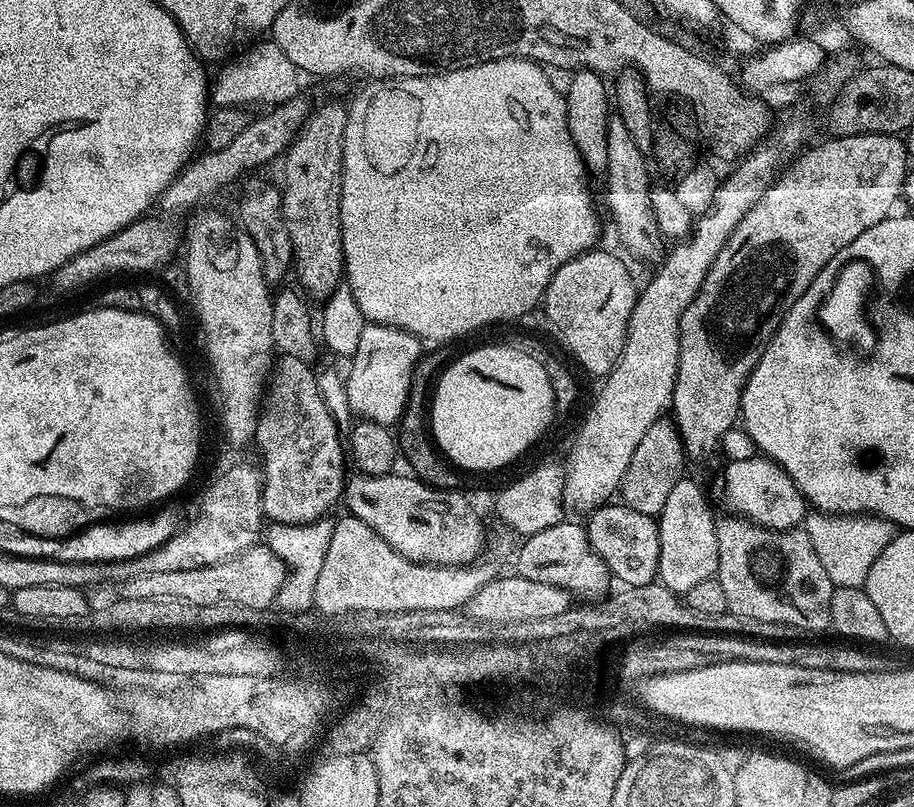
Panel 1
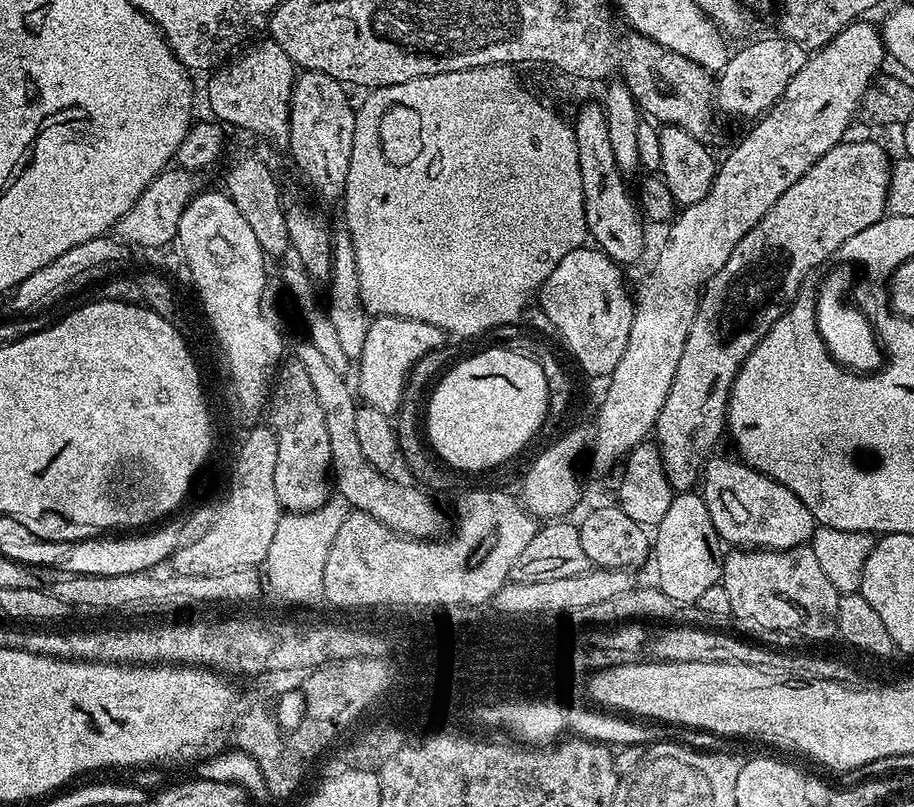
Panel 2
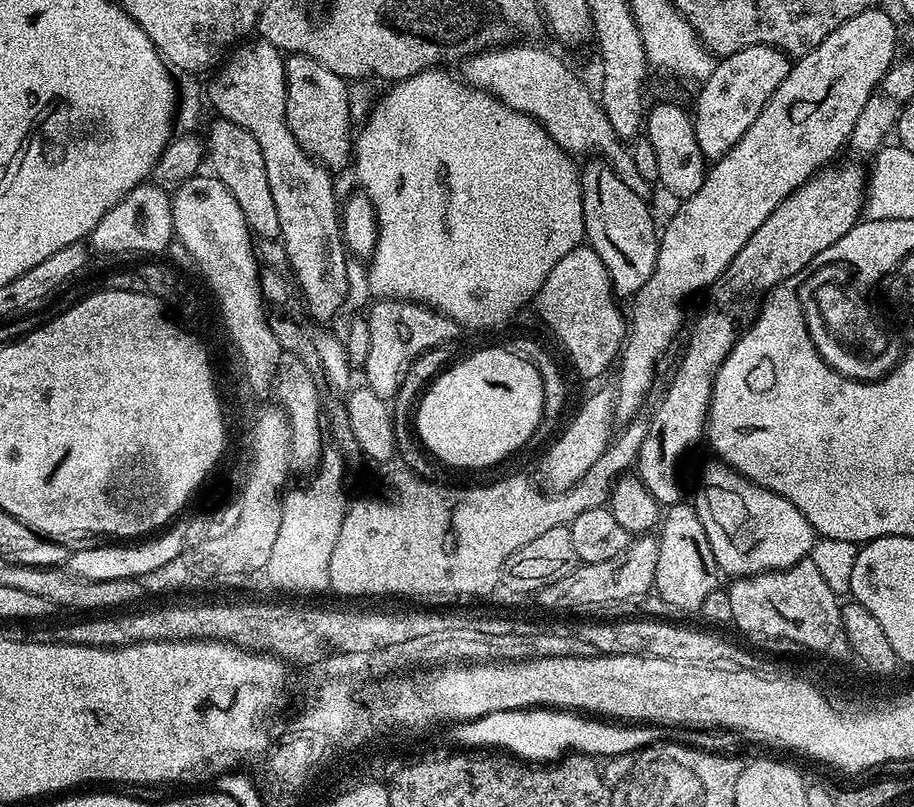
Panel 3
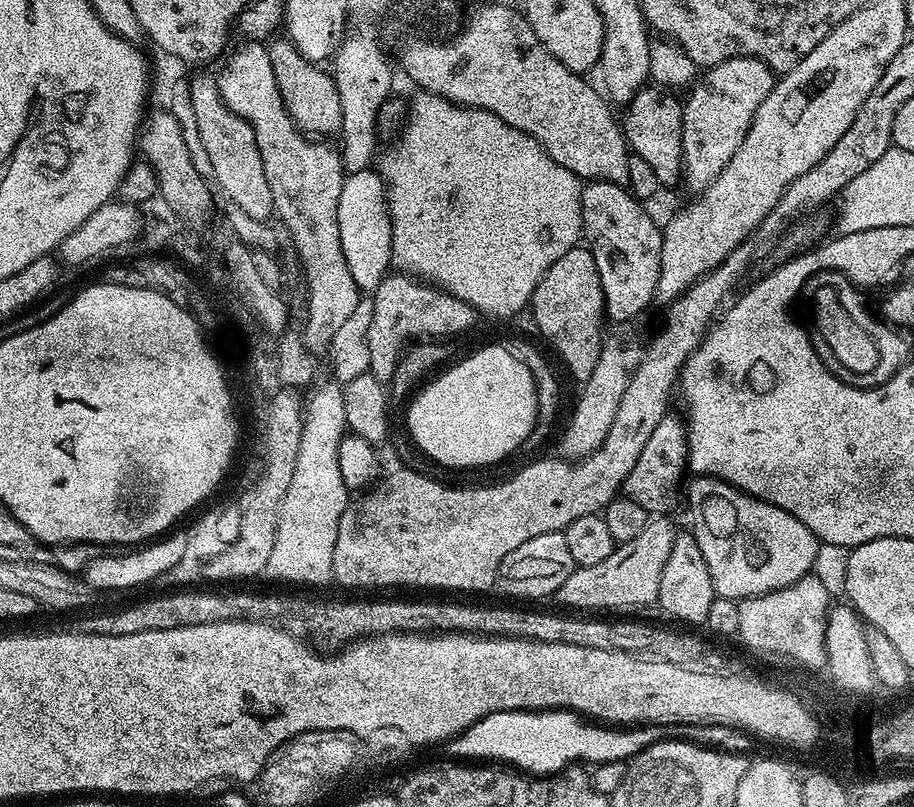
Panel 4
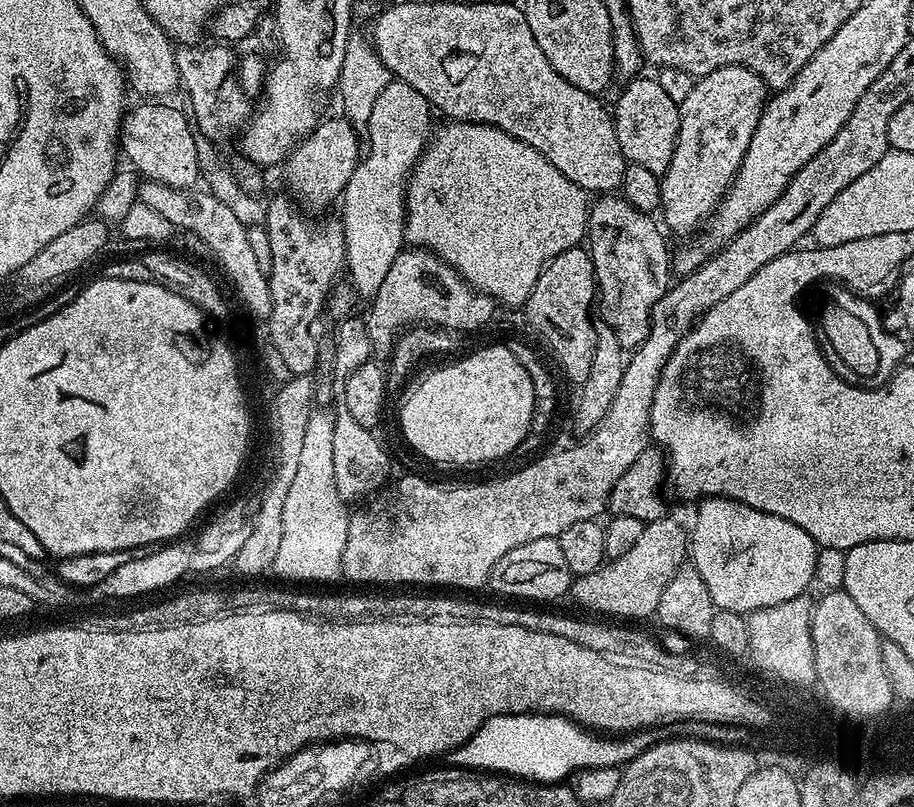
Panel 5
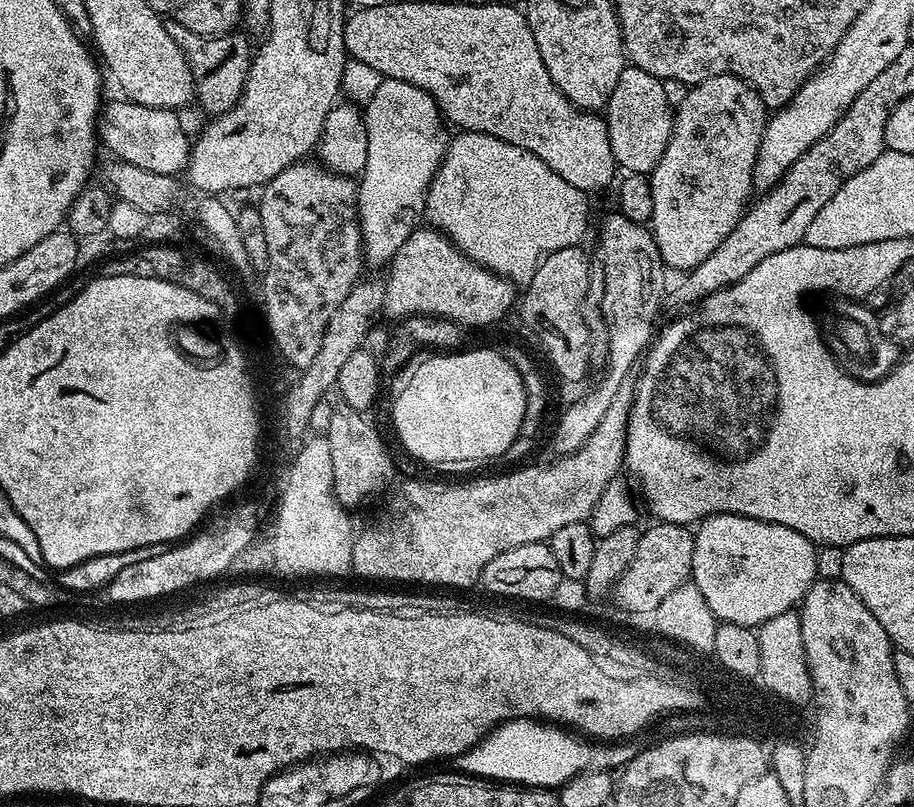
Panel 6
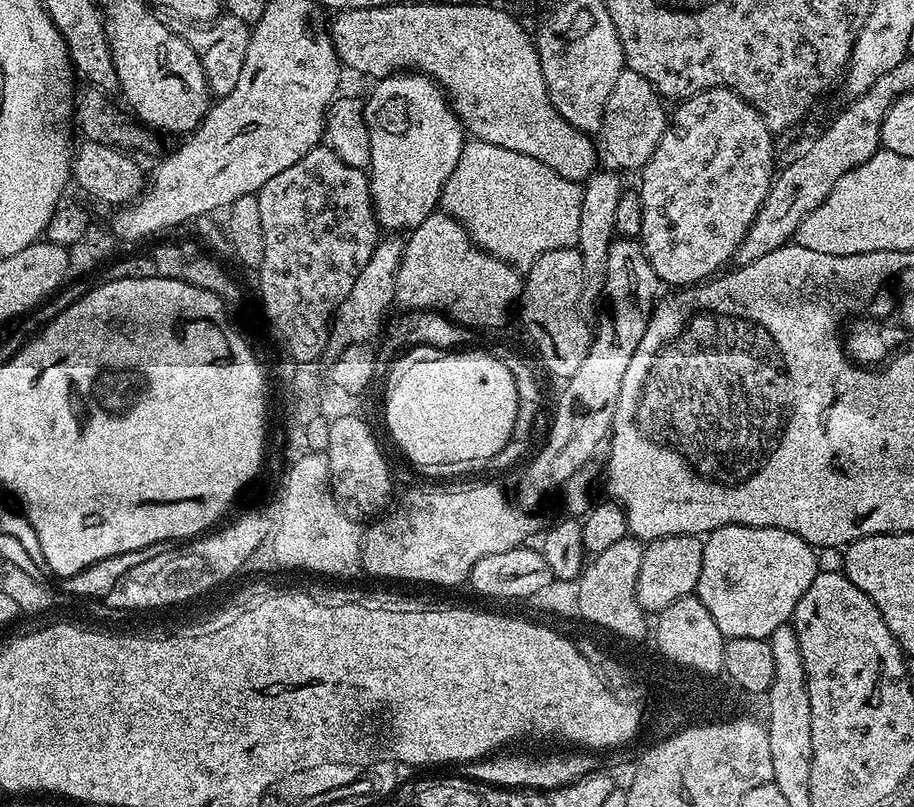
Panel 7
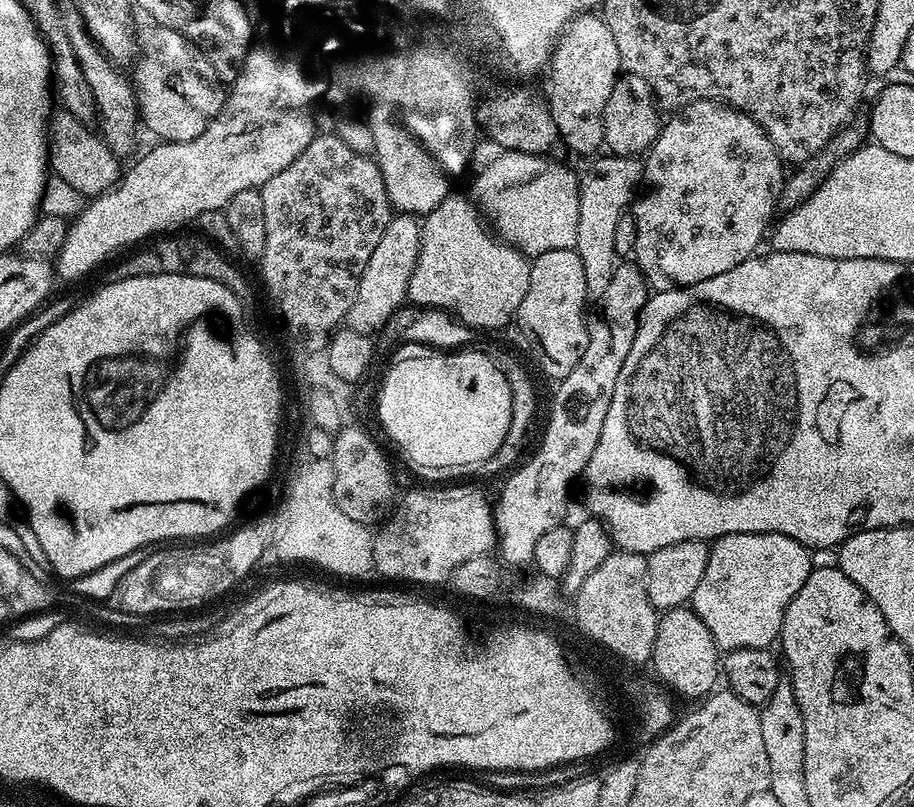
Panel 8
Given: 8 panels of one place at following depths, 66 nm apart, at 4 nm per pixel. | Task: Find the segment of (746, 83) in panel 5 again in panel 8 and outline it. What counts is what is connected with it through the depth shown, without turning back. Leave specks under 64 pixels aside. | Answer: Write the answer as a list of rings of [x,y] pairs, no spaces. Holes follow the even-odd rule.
[[[699,100],[693,104],[687,104],[682,109],[673,111],[669,116],[672,117],[669,120],[667,117],[661,123],[660,133],[646,153],[648,161],[645,159],[642,164],[643,179],[646,184],[648,180],[648,184],[652,189],[640,201],[638,201],[639,199],[635,201],[634,207],[630,212],[630,215],[636,220],[636,237],[634,238],[632,256],[634,257],[634,263],[639,266],[640,272],[644,275],[644,280],[653,293],[669,292],[672,288],[685,288],[691,284],[706,282],[706,278],[726,274],[726,270],[734,270],[734,266],[738,266],[742,262],[746,262],[750,257],[757,255],[759,248],[756,247],[763,240],[765,243],[766,233],[777,215],[776,204],[778,208],[778,197],[781,195],[782,185],[786,179],[785,165],[782,163],[778,153],[776,153],[776,147],[770,142],[770,138],[764,133],[762,126],[758,126],[744,112],[731,108],[728,104],[720,104],[717,100]]]

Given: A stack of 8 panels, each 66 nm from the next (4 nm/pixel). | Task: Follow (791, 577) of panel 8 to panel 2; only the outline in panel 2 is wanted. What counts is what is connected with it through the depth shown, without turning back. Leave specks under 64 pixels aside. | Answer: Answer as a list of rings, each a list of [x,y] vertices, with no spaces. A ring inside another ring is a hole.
[[[719,455],[708,457],[707,464],[702,469],[702,495],[706,502],[706,510],[710,512],[710,522],[714,522],[714,530],[720,535],[725,545],[736,550],[771,550],[781,552],[787,548],[797,548],[800,544],[808,544],[818,525],[810,514],[810,510],[784,484],[772,480],[765,472],[751,468],[749,464],[739,459],[719,460]]]

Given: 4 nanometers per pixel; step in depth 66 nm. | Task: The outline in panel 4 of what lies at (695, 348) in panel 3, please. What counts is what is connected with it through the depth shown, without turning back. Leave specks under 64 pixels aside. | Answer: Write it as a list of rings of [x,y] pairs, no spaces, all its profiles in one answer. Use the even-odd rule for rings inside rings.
[[[669,414],[654,426],[654,434],[650,434],[646,446],[642,446],[642,454],[638,454],[638,462],[634,462],[634,470],[630,470],[622,487],[622,492],[627,499],[638,502],[638,506],[645,508],[650,514],[668,514],[668,511],[676,504],[676,499],[681,499],[682,485],[685,483],[684,472],[688,468],[688,434],[686,424],[683,419],[680,420],[675,414]]]

